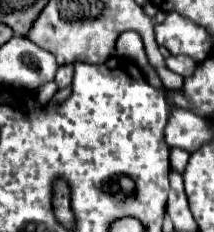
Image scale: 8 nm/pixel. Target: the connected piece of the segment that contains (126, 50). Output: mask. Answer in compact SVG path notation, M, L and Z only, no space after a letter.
M128 30L128 32L120 34L120 38L118 38L118 42L116 42L116 52L118 52L118 56L128 58L128 60L132 60L134 64L138 64L138 66L144 70L144 74L148 76L148 82L152 82L154 86L162 86L162 84L160 84L160 78L158 78L156 74L152 74L154 70L152 70L150 64L148 64L144 46L142 46L142 38L140 38L138 32Z

